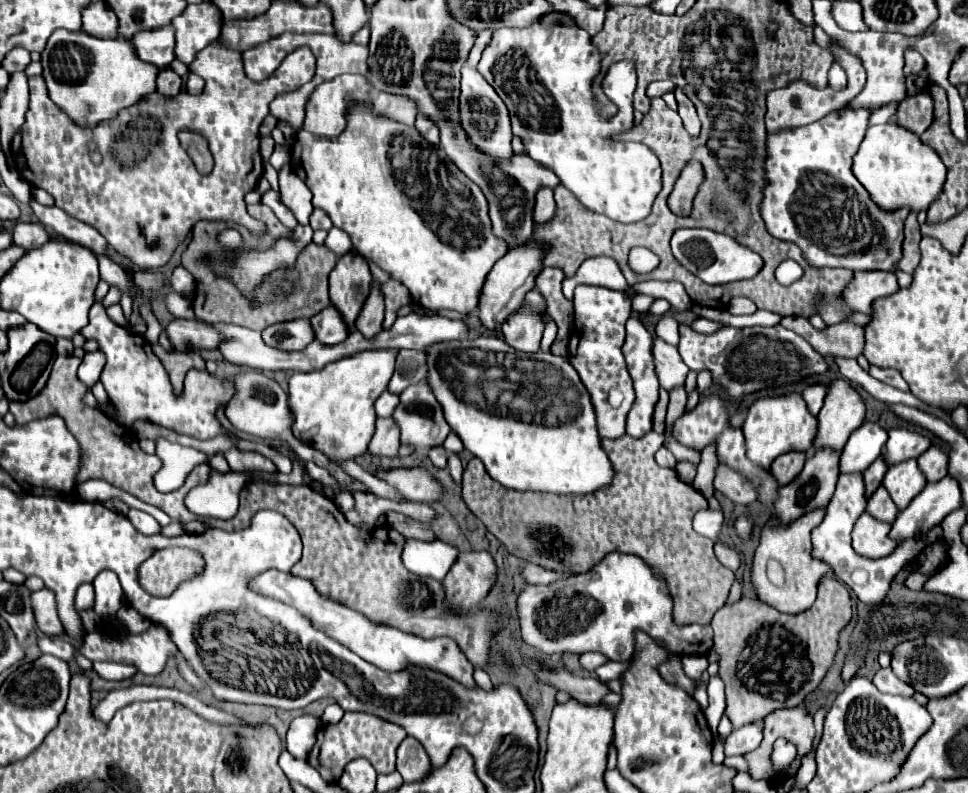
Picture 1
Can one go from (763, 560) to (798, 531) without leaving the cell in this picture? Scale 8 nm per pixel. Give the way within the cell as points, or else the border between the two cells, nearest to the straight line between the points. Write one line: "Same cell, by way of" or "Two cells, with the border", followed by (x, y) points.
Same cell, by way of (777, 540)

